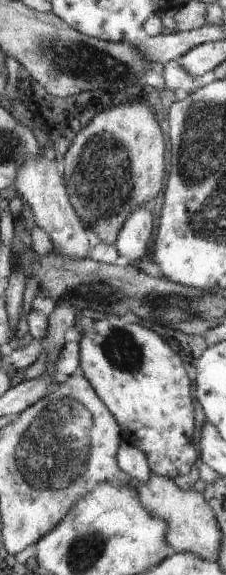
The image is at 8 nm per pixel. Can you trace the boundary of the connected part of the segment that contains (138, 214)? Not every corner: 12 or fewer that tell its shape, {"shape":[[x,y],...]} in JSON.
{"shape":[[152,205],[127,215],[119,255],[141,260],[152,235]]}

